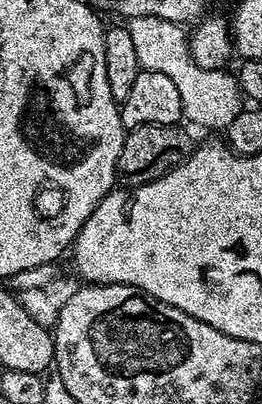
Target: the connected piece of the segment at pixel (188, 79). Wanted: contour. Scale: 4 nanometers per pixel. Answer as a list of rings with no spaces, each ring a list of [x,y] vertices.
[[[154,16],[138,17],[127,24],[134,49],[138,52],[141,68],[154,73],[166,73],[182,96],[182,113],[187,122],[196,127],[226,129],[242,109],[242,92],[237,76],[227,75],[227,70],[207,71],[194,61],[188,47],[189,36],[179,23],[171,23]]]

